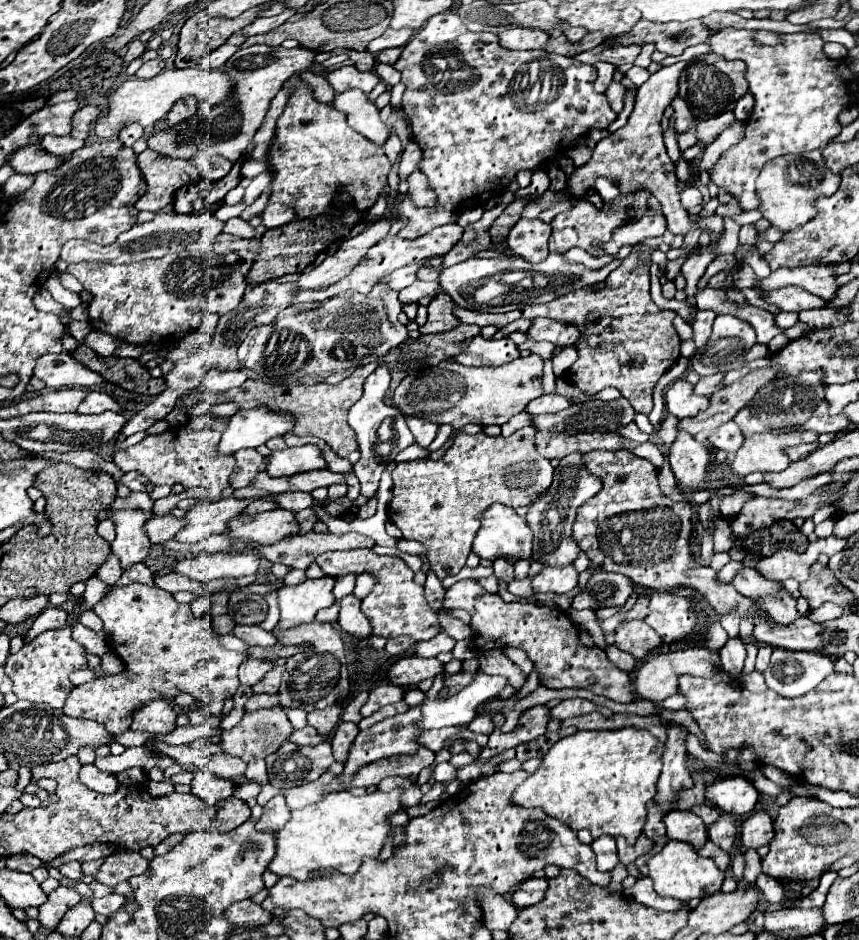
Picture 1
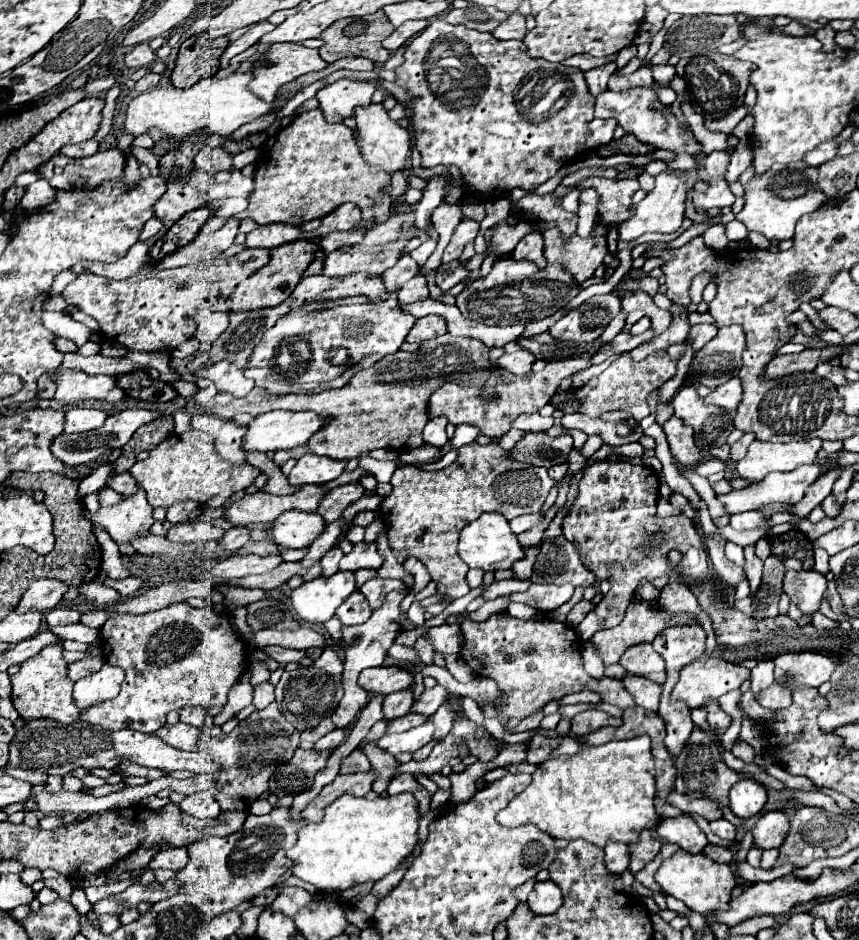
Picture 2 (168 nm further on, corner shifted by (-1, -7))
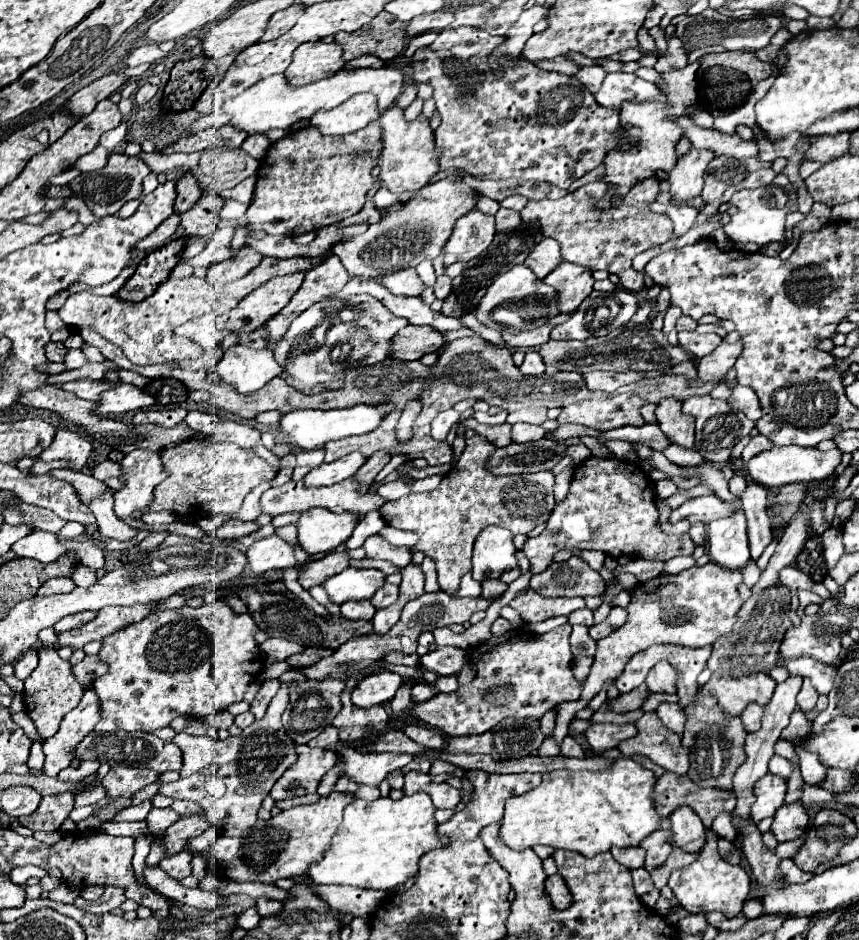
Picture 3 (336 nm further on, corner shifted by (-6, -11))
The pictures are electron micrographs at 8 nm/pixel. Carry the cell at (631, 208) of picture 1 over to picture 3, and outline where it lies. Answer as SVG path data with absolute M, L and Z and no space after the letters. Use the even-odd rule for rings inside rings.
M561 262L543 282L555 288L559 314L571 314L591 294L595 280L587 268Z

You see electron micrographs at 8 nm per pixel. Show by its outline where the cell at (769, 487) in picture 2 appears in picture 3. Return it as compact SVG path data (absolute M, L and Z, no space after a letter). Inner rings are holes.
M699 496L699 498L693 498L689 502L685 502L681 508L673 510L671 516L669 516L669 524L675 524L679 520L689 520L691 524L693 522L703 522L703 524L709 524L711 520L717 520L717 518L725 518L725 516L731 516L735 512L735 504L727 504L723 502L721 498L717 496Z

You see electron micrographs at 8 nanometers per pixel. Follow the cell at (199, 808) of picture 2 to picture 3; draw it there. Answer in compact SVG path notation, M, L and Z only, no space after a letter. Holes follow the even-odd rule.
M189 816L189 818L181 818L179 822L175 822L173 826L169 826L169 830L163 834L163 844L165 844L165 852L167 856L175 856L177 852L185 850L187 842L195 836L199 836L203 830L207 830L211 824L203 818L203 816Z

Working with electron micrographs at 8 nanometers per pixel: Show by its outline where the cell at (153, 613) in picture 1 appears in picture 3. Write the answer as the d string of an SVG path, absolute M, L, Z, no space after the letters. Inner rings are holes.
M215 600L199 608L155 610L145 620L105 636L99 658L109 670L93 682L101 704L101 720L93 732L153 732L177 716L205 720L241 702L247 686L263 670L255 632L257 624L249 614L235 614L225 602Z

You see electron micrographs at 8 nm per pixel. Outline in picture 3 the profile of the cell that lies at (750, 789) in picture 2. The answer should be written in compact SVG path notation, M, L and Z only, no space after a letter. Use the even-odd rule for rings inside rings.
M765 774L755 784L755 804L751 808L751 816L755 822L761 822L763 818L773 818L777 808L783 806L787 792L787 780L783 776Z

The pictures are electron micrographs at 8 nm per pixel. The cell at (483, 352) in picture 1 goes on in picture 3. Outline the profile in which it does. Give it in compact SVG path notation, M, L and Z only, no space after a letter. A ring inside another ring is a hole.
M529 352L529 354L525 354L525 360L519 370L525 376L541 376L545 372L545 362L537 352Z

